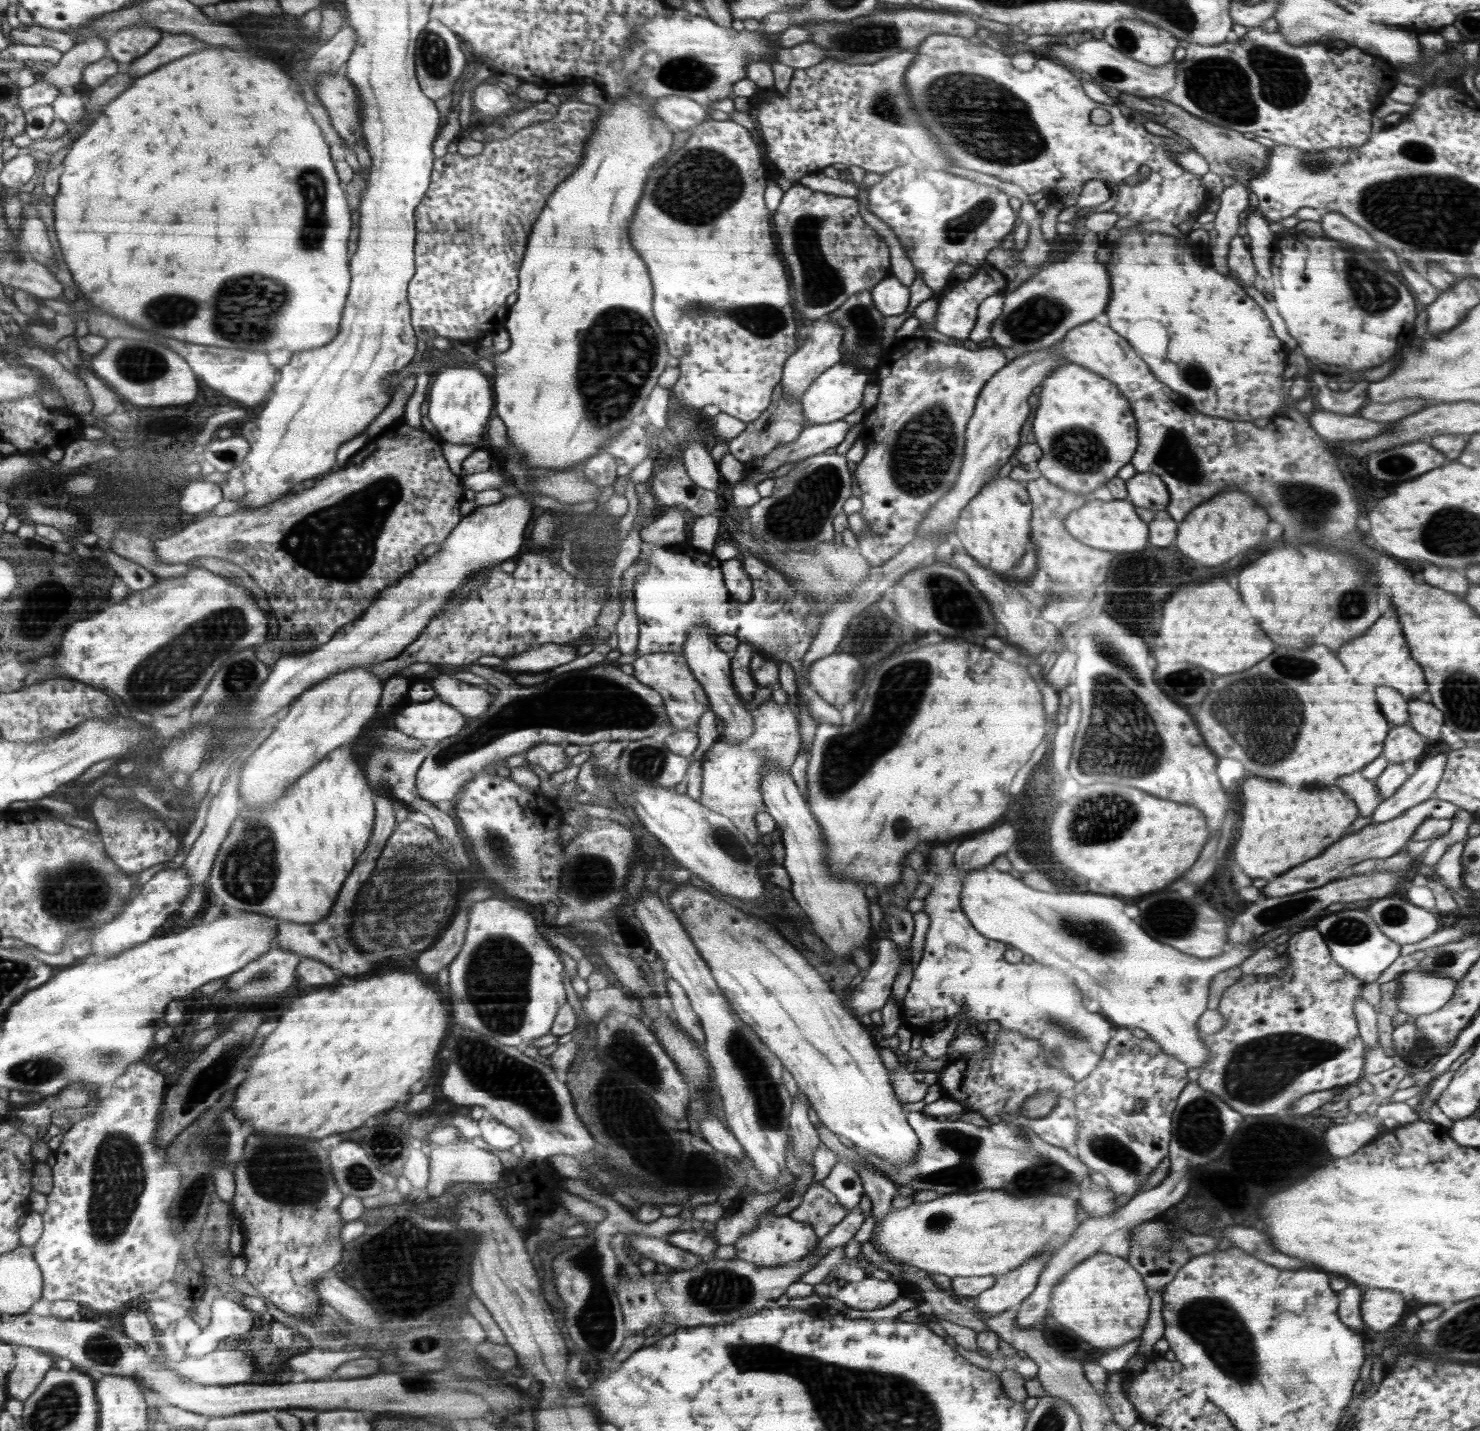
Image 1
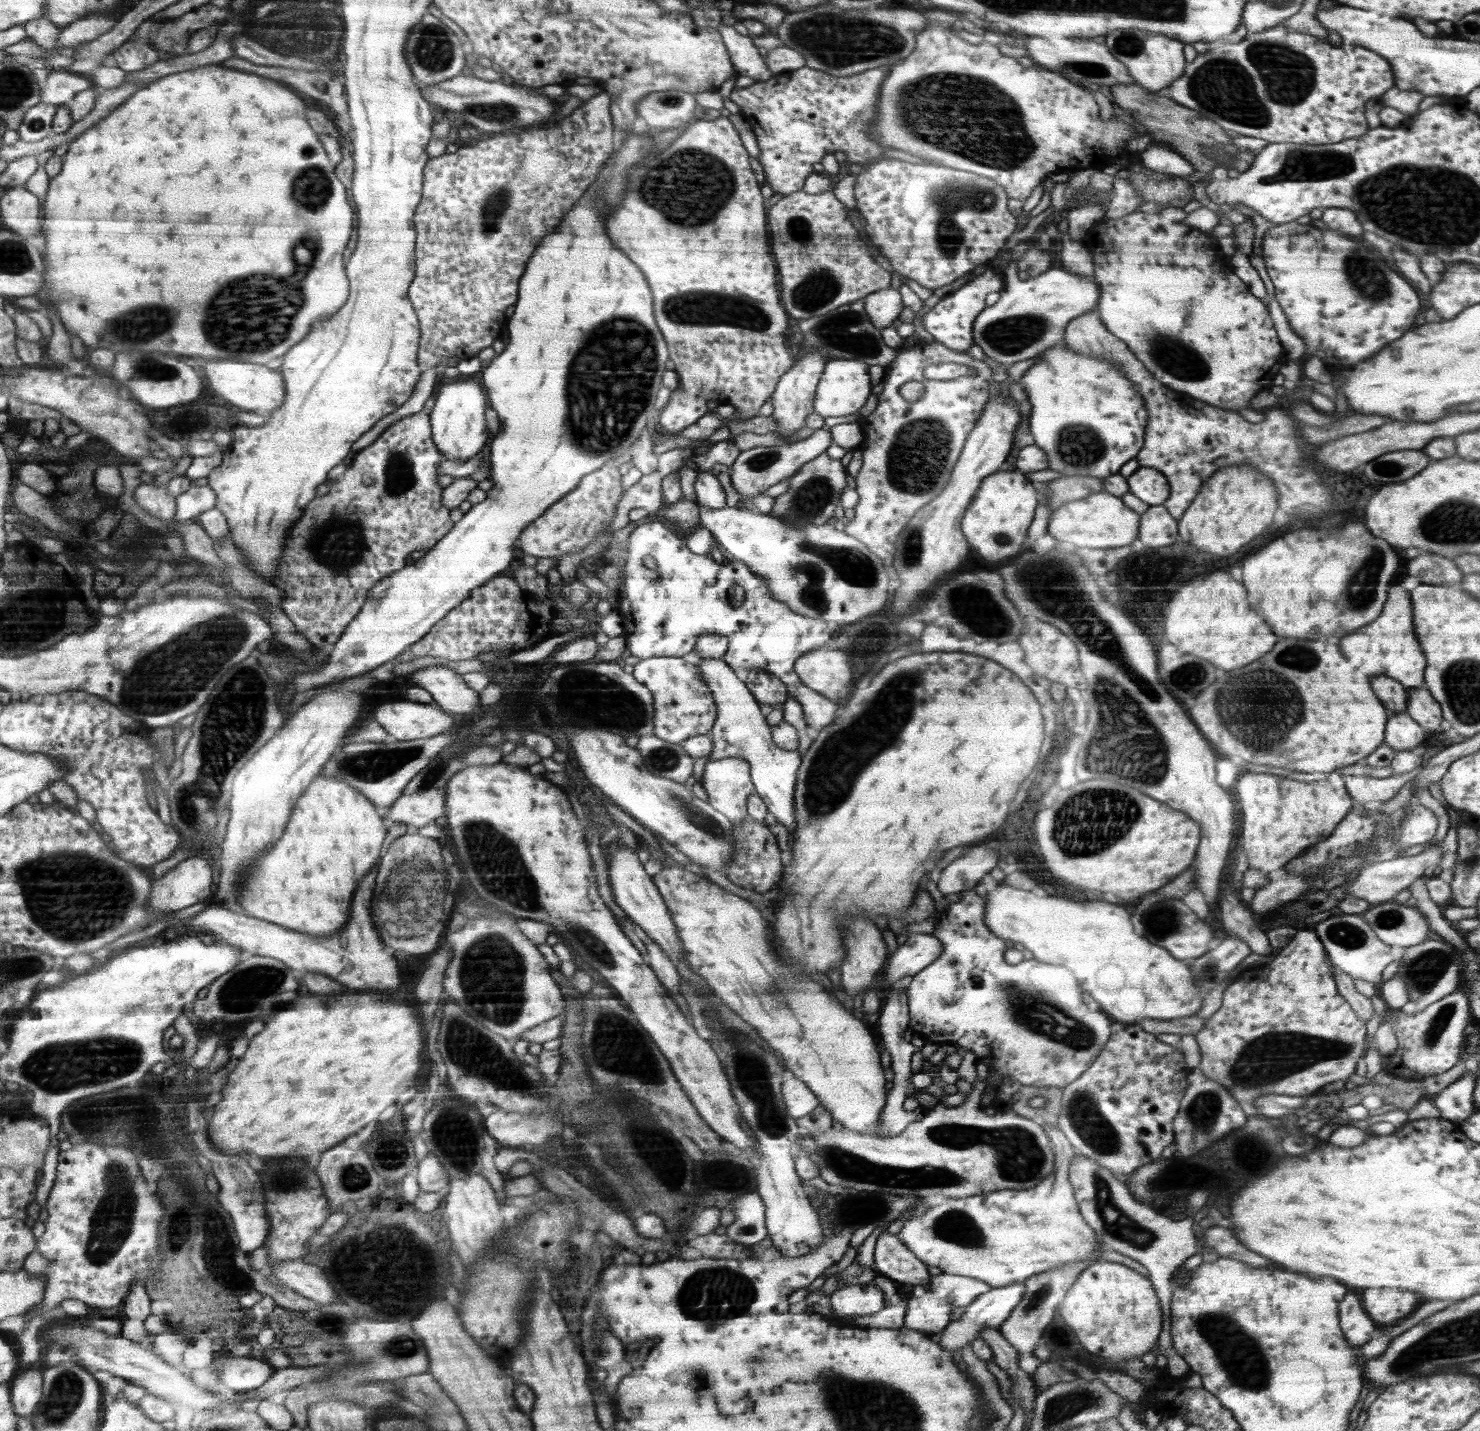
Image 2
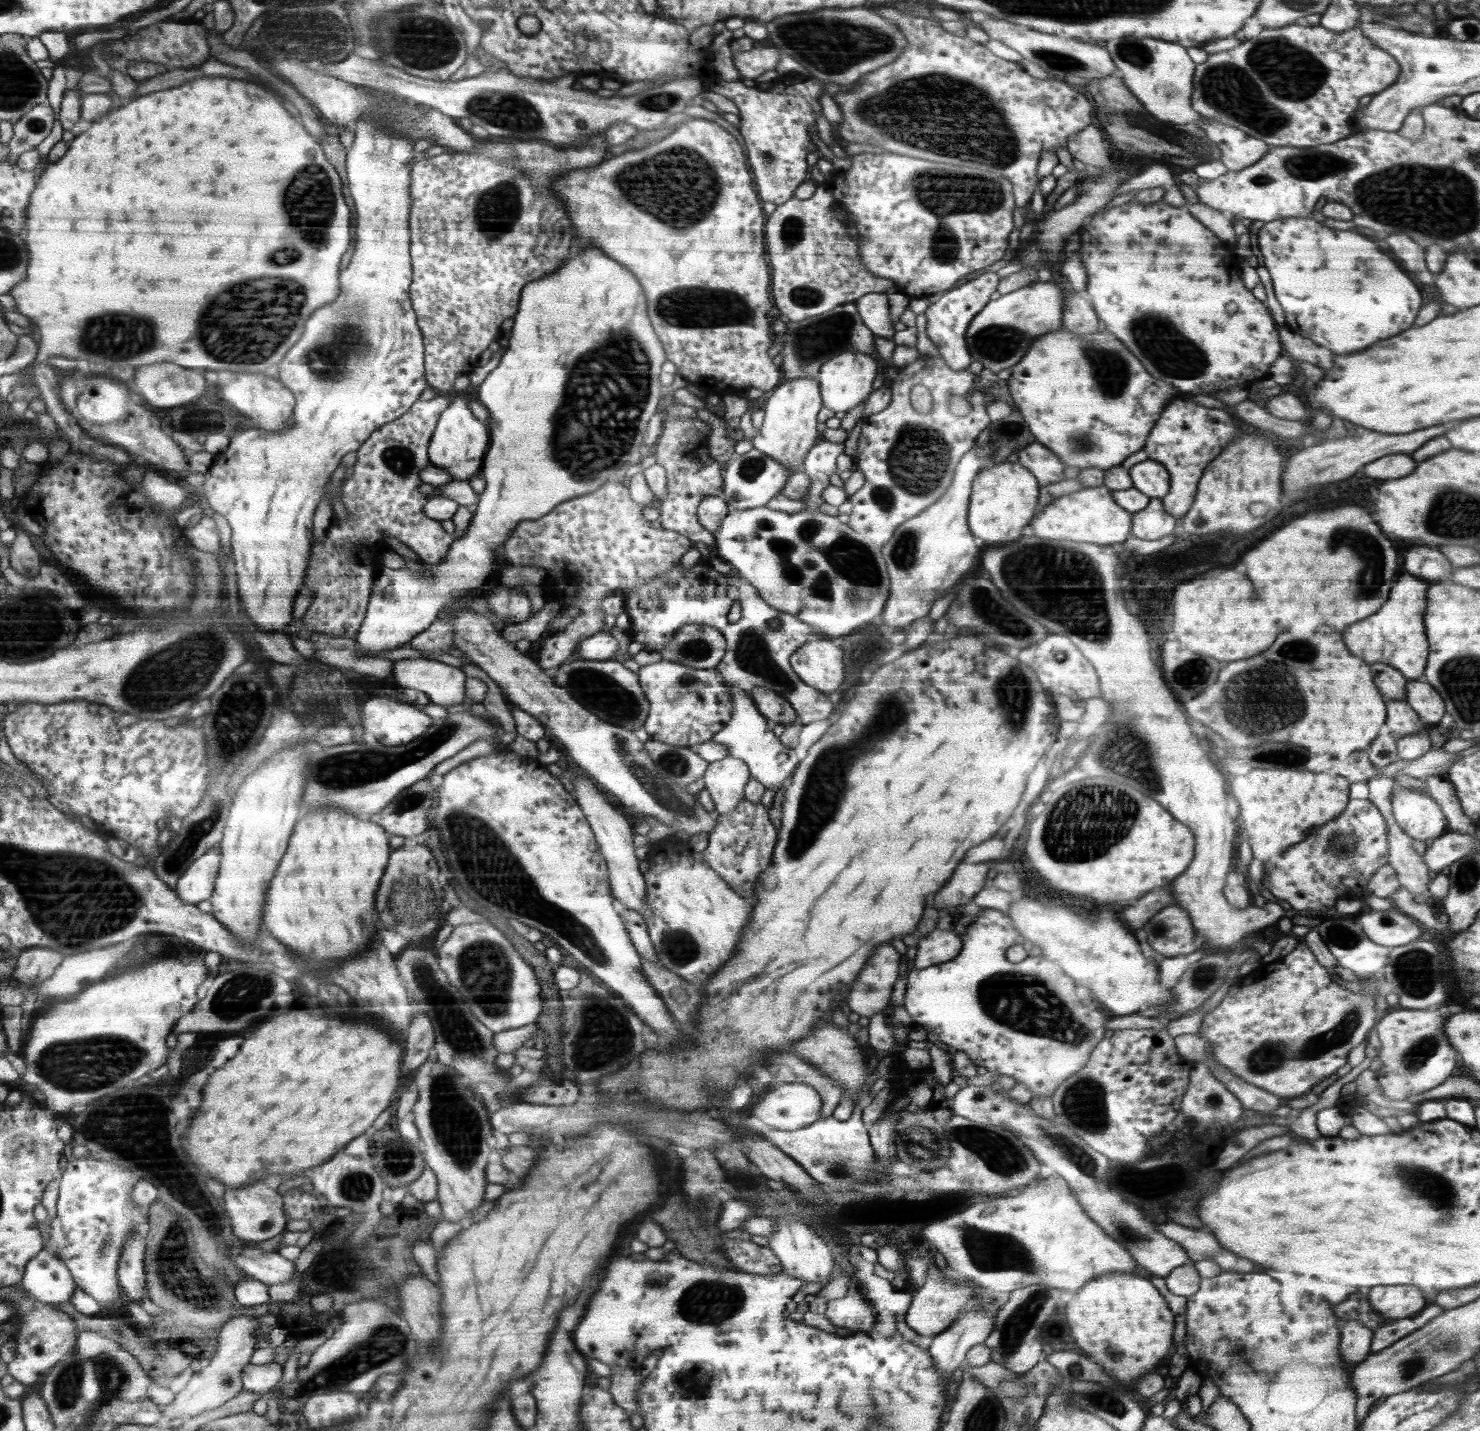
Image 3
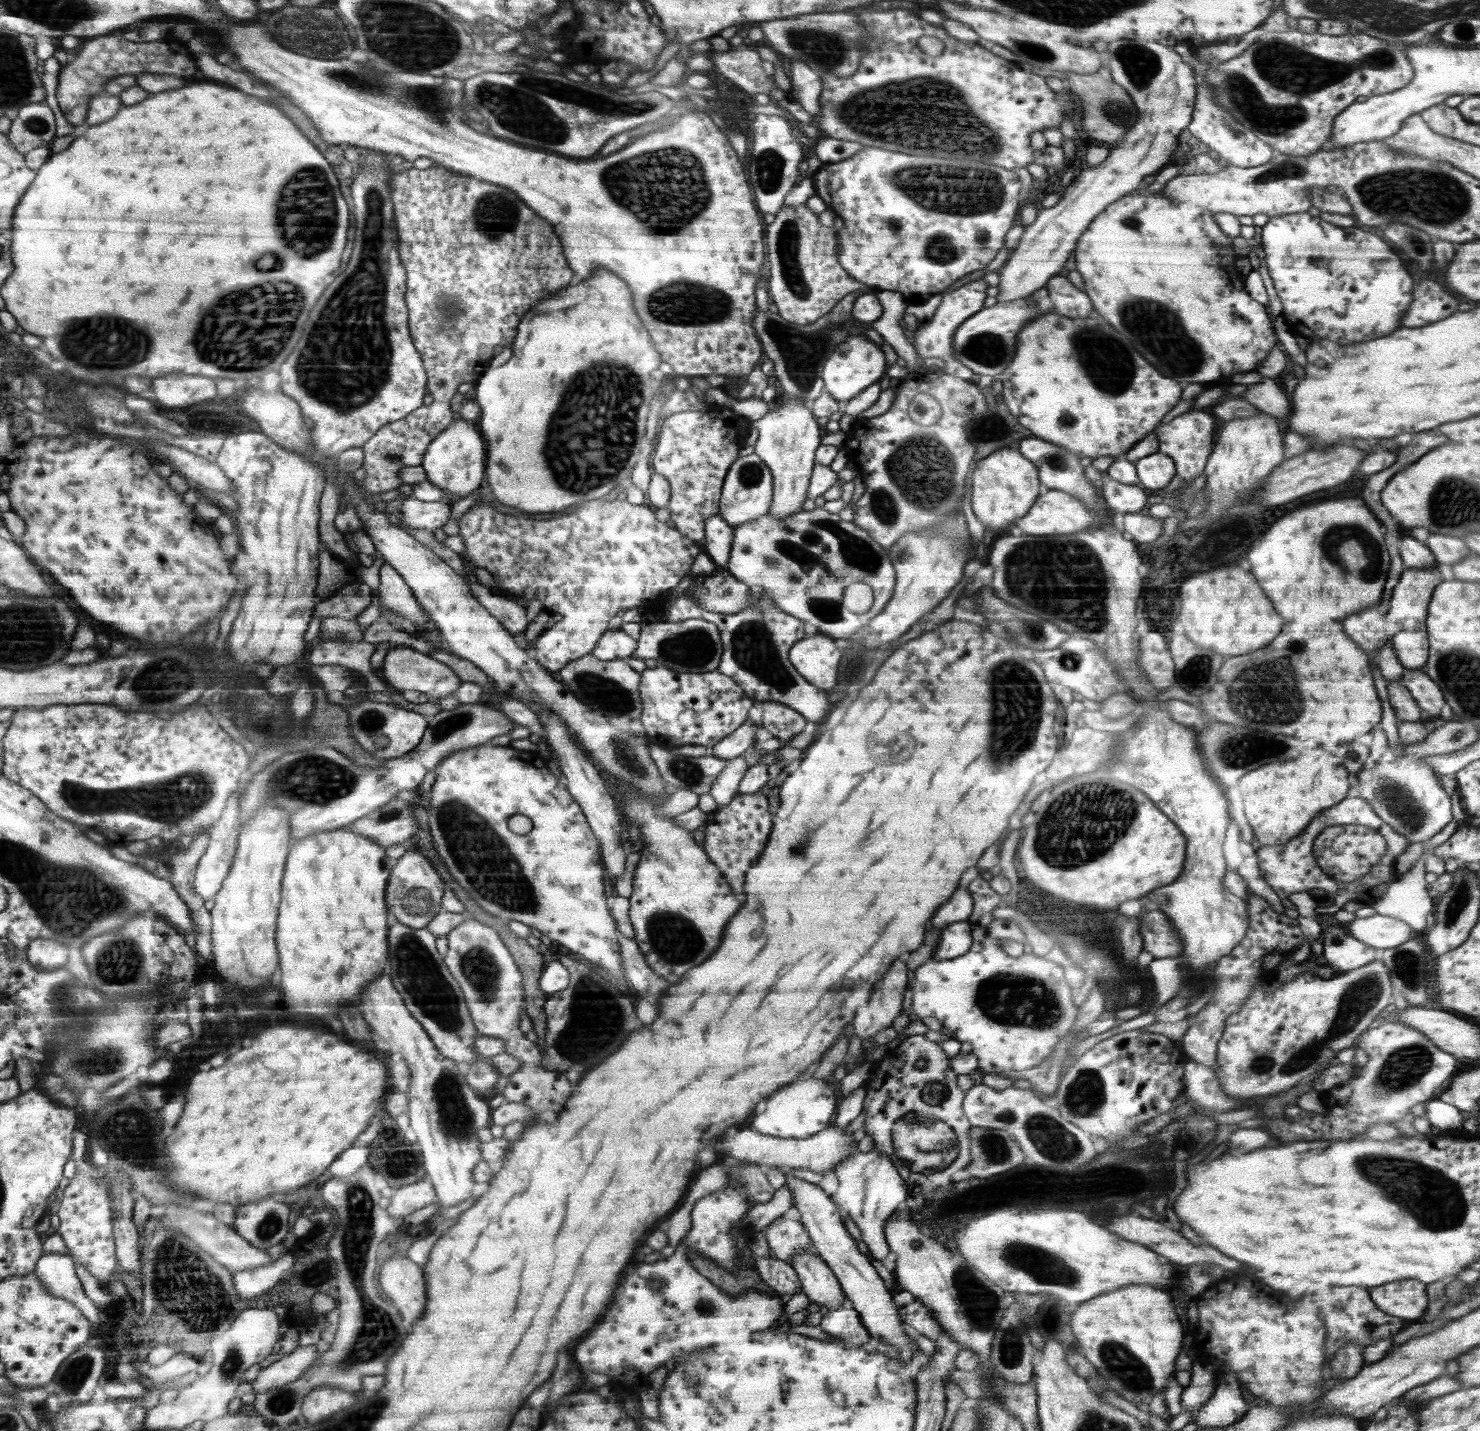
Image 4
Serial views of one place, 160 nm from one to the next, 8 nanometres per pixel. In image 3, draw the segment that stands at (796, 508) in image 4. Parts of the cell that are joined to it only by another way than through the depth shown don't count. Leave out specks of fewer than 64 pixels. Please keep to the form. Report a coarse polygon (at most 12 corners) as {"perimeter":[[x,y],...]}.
{"perimeter":[[814,376],[784,380],[764,406],[754,449],[792,471],[816,444]]}

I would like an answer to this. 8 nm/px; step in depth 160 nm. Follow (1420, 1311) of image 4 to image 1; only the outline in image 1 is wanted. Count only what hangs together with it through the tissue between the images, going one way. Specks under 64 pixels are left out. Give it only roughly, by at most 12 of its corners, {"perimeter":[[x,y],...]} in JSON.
{"perimeter":[[1368,1290],[1361,1300],[1364,1326],[1387,1331],[1404,1314],[1394,1290]]}

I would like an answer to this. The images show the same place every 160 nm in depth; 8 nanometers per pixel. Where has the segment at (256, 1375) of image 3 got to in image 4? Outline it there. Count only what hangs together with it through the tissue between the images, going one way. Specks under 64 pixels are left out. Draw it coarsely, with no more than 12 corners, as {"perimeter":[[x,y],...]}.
{"perimeter":[[317,1344],[298,1346],[260,1369],[254,1393],[301,1378],[319,1359]]}

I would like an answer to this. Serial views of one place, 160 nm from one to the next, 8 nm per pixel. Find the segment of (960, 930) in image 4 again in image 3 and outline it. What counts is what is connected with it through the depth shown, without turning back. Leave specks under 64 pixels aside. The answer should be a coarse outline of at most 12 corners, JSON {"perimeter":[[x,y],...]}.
{"perimeter":[[934,929],[917,945],[914,966],[927,969],[954,959],[961,938]]}

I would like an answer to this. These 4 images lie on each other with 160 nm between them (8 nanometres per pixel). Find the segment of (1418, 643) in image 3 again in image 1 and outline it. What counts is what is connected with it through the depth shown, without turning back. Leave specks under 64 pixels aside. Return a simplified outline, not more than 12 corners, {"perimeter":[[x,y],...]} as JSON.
{"perimeter":[[1392,605],[1340,648],[1342,664],[1408,700],[1426,697]]}

